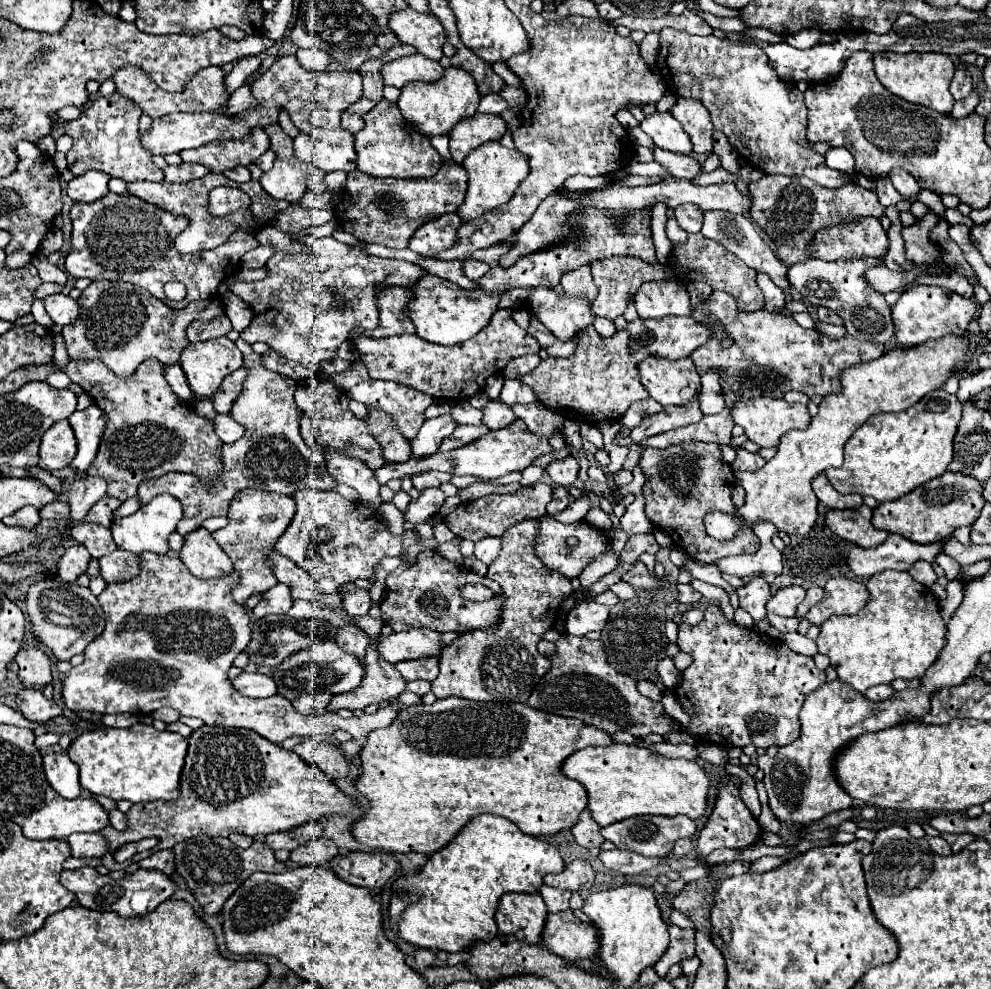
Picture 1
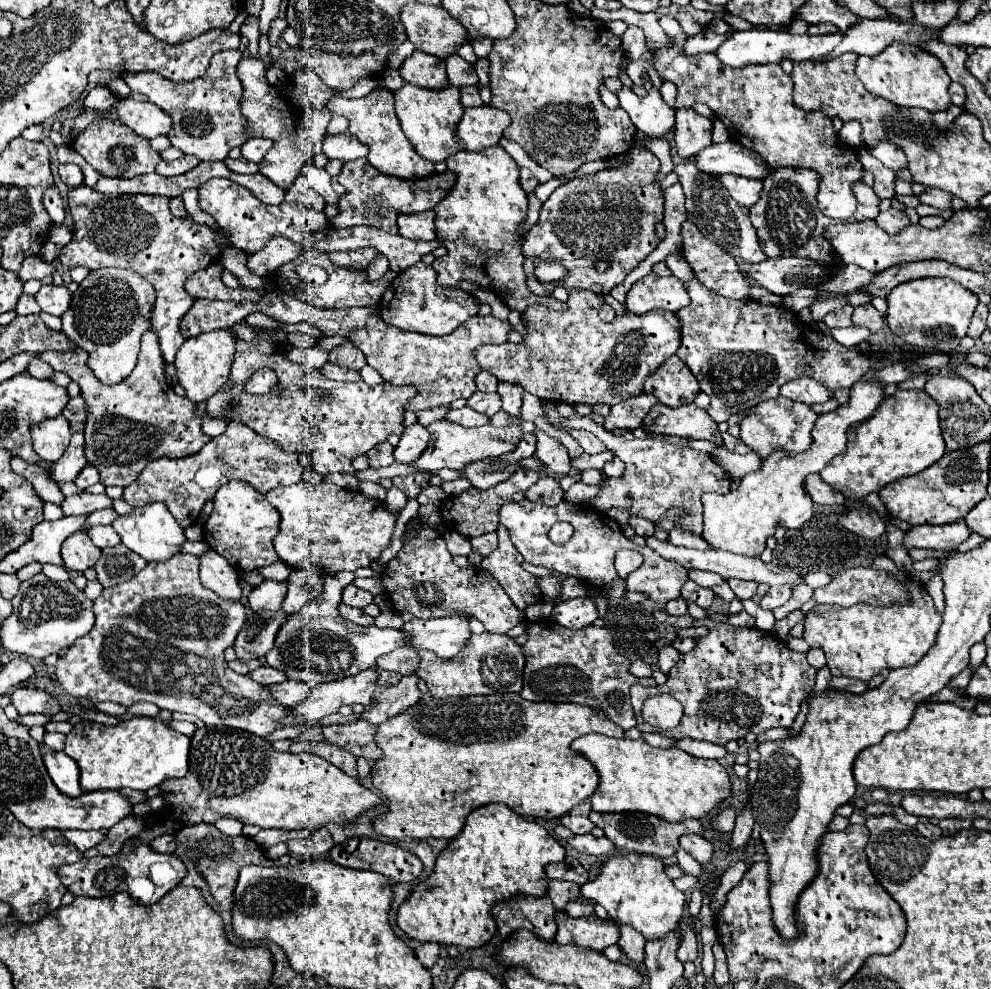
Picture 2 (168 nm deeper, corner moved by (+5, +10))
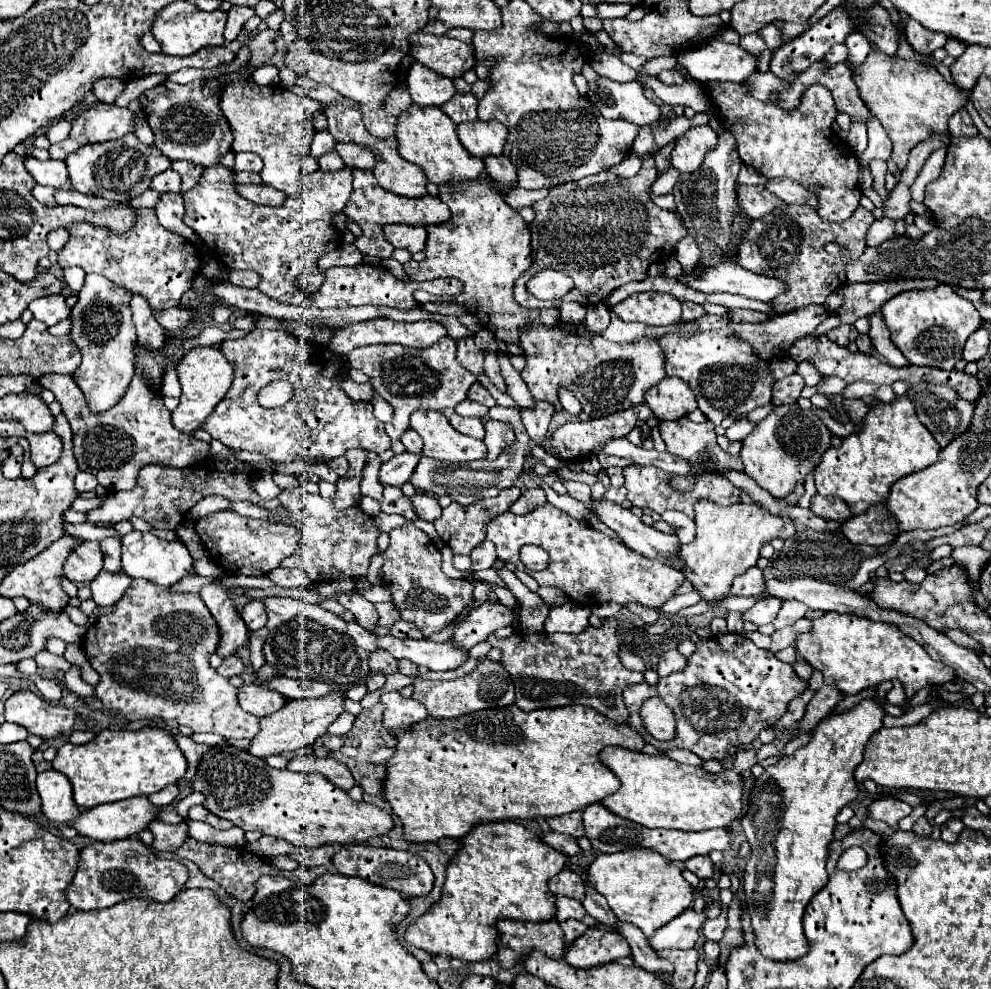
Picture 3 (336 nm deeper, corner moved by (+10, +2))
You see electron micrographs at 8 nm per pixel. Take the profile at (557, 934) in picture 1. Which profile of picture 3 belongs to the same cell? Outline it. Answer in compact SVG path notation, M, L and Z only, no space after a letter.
M590 928L566 950L566 962L576 968L596 968L630 956L628 942L618 932Z

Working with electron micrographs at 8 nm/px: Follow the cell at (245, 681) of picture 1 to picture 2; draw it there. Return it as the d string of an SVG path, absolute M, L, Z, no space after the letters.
M259 666L257 670L251 670L249 676L251 676L255 682L263 684L263 686L271 686L271 684L277 684L277 682L287 680L285 674L281 674L279 670L275 670L275 668L271 668L271 666Z

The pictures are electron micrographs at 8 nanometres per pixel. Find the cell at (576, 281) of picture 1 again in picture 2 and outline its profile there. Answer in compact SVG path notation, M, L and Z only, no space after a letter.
M569 290L569 310L553 312L541 304L529 306L521 318L527 320L529 336L523 338L523 344L499 344L499 346L481 346L477 354L477 362L483 370L491 372L499 380L521 386L523 390L539 396L549 402L567 402L567 404L607 404L613 406L621 400L637 396L643 392L645 378L655 372L669 356L673 356L679 348L679 316L667 310L647 312L643 316L623 312L613 322L603 322L597 316L597 308L601 308L603 296L591 294L591 290Z

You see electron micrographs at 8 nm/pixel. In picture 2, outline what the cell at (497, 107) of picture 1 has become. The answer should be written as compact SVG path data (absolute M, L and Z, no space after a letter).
M463 86L461 90L461 104L463 106L481 106L481 96L479 96L479 86Z

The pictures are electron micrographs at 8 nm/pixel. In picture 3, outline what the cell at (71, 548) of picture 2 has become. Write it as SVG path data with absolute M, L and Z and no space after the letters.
M84 542L64 562L64 576L74 584L90 584L102 570L100 542Z

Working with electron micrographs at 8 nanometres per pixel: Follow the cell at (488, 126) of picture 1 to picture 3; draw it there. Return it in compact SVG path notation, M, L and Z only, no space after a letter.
M474 120L474 122L462 122L458 126L458 138L462 146L478 158L502 154L506 144L506 134L508 128L494 120L492 122Z

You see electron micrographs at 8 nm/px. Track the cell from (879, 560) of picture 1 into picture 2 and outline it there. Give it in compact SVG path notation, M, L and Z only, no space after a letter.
M963 520L947 526L915 526L905 532L903 546L913 548L931 548L931 550L957 550L957 546L967 540L971 530Z

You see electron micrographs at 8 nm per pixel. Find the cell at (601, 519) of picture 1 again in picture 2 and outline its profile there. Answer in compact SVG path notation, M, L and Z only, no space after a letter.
M599 424L599 432L593 432L605 446L609 446L617 458L625 462L625 474L619 478L607 478L603 482L603 490L589 504L607 512L609 508L625 508L631 516L641 516L653 524L661 522L667 510L681 508L685 514L675 522L677 528L689 530L695 536L703 534L703 518L701 518L701 494L705 492L729 492L729 476L727 472L713 460L711 454L699 452L693 448L681 448L667 440L637 440L613 436Z

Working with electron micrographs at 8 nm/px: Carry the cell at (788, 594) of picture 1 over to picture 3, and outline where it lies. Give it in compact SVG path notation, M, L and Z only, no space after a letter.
M780 598L758 600L750 610L746 610L746 612L742 614L742 620L754 622L754 624L758 624L758 626L770 624L770 622L774 622L780 606L782 606L782 600L780 600Z

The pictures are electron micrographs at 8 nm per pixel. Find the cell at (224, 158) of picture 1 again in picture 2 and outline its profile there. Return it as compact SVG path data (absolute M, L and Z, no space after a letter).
M223 50L211 58L203 76L181 84L167 82L155 72L123 74L121 78L127 82L131 92L143 92L153 104L171 116L175 126L167 138L173 148L179 148L183 154L193 154L199 160L225 160L231 148L243 146L251 138L247 134L247 120L239 110L243 86L237 78L237 62L241 56L243 54L239 50Z

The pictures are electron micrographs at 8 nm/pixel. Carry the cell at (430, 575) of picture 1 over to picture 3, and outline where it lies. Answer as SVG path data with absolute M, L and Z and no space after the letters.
M404 524L390 530L390 546L384 552L382 584L392 592L392 602L400 610L402 620L412 622L424 638L446 628L466 606L472 604L474 584L448 578L442 570L442 556L436 544L414 524Z

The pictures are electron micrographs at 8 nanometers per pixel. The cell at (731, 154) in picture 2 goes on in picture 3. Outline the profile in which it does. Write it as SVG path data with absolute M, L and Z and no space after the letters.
M778 178L778 180L770 180L766 184L766 188L788 204L804 204L804 206L812 206L814 210L818 210L818 196L814 196L812 190L808 190L796 182Z

